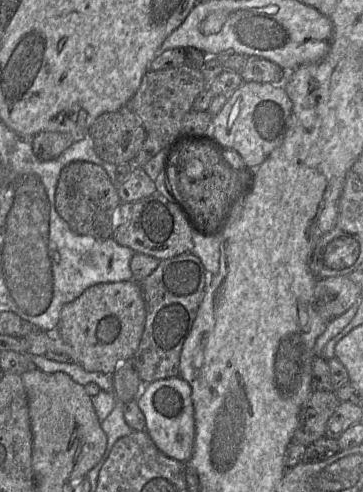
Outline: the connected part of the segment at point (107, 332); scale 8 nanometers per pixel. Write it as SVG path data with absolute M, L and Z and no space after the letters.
M138 281L98 283L87 288L75 300L65 304L60 312L56 332L70 347L73 363L80 365L88 372L113 374L117 366L130 359L138 349L146 320L146 308Z

